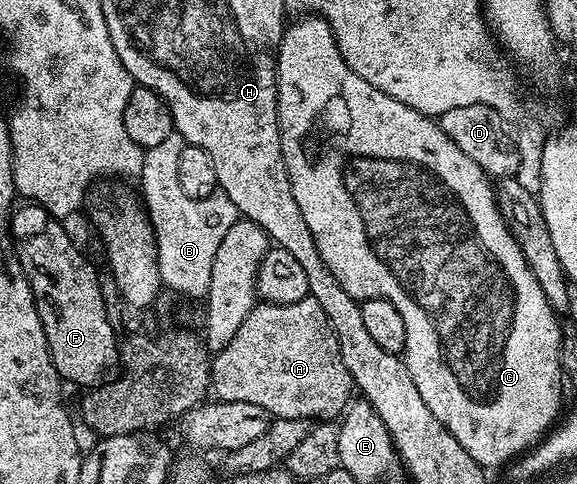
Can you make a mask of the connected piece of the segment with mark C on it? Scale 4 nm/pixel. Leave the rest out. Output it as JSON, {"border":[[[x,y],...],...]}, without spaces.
{"border":[[[301,18],[304,18],[301,22],[293,26],[291,23],[285,29],[284,38],[280,42],[281,51],[276,63],[276,111],[284,163],[288,169],[294,200],[298,200],[298,208],[302,212],[302,220],[306,220],[306,228],[310,228],[326,268],[330,268],[334,280],[338,280],[338,284],[342,284],[342,288],[346,288],[352,298],[385,298],[394,304],[394,308],[398,308],[398,312],[402,312],[402,324],[406,324],[406,344],[402,357],[422,400],[426,400],[426,408],[438,416],[450,436],[454,436],[454,440],[458,440],[458,444],[462,444],[462,448],[474,456],[478,465],[485,468],[503,467],[536,446],[561,417],[561,319],[546,300],[546,292],[542,292],[534,272],[530,272],[526,256],[522,256],[519,244],[504,223],[500,209],[496,207],[493,179],[454,144],[454,140],[443,131],[435,117],[419,114],[414,108],[394,100],[394,96],[386,96],[386,92],[378,92],[366,84],[366,80],[362,80],[362,76],[358,76],[358,72],[346,64],[334,40],[334,32],[324,18]]]}

